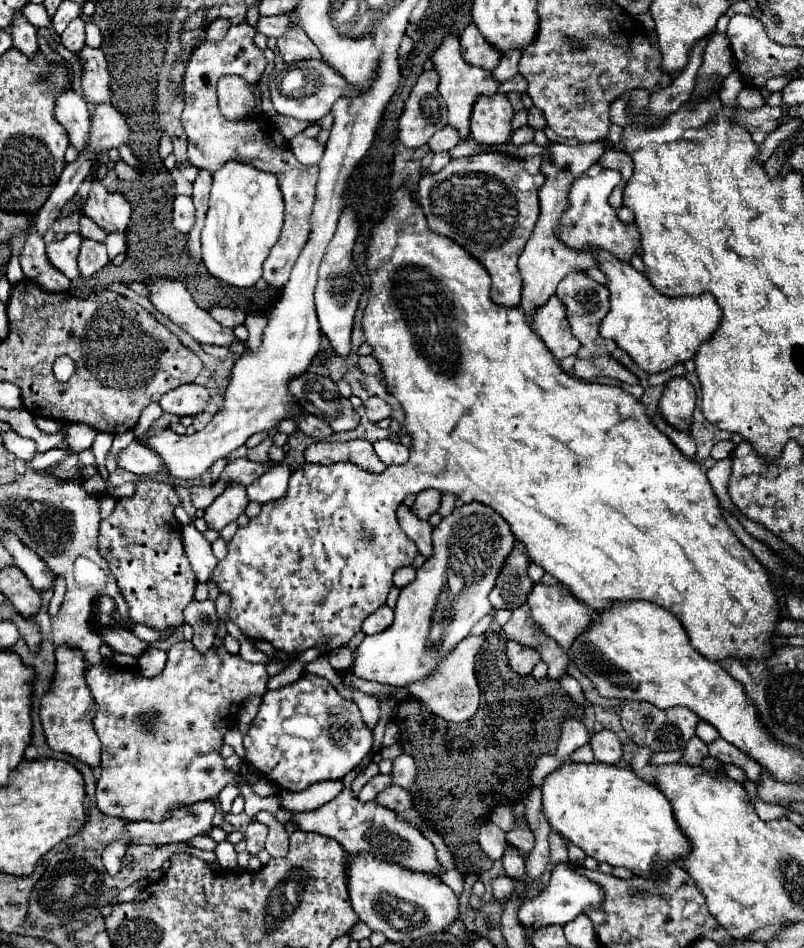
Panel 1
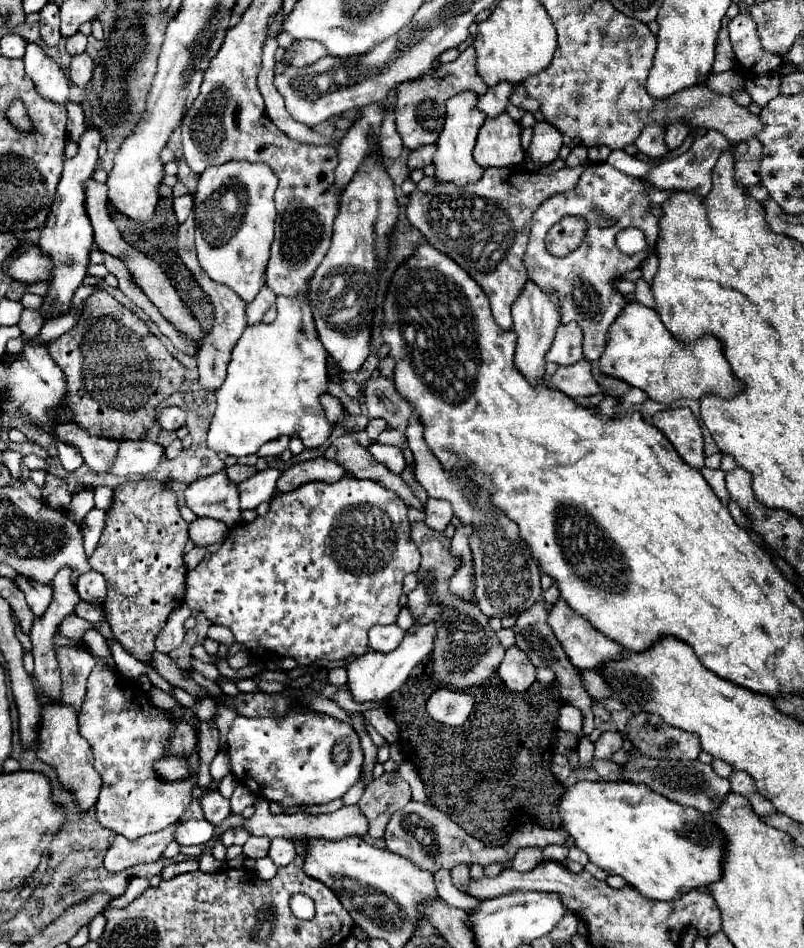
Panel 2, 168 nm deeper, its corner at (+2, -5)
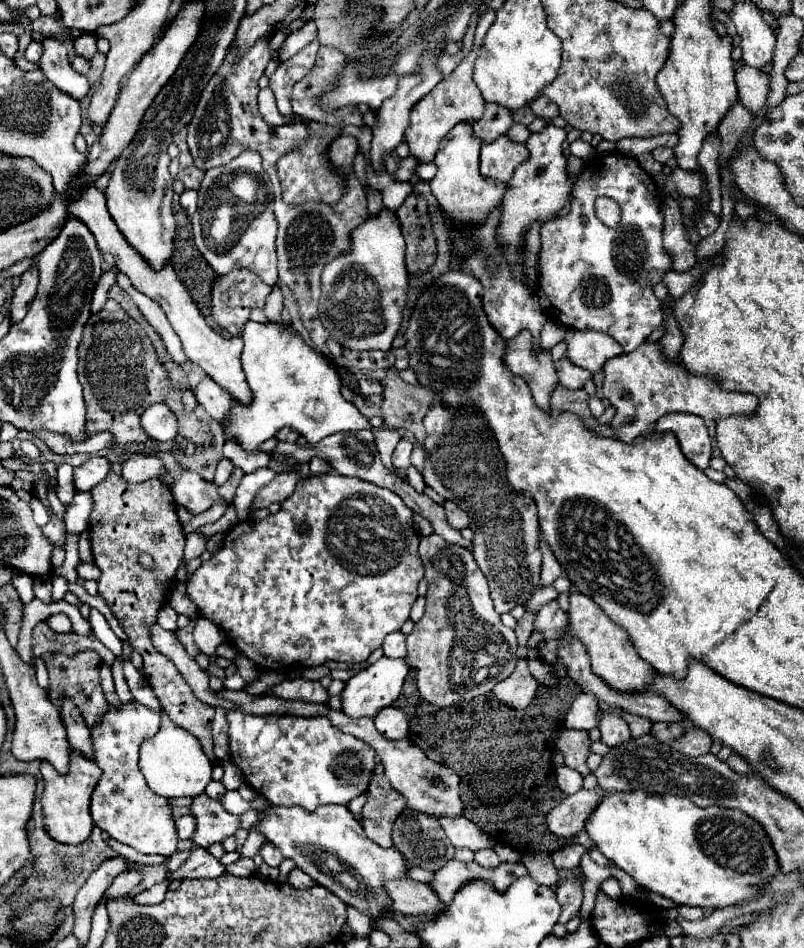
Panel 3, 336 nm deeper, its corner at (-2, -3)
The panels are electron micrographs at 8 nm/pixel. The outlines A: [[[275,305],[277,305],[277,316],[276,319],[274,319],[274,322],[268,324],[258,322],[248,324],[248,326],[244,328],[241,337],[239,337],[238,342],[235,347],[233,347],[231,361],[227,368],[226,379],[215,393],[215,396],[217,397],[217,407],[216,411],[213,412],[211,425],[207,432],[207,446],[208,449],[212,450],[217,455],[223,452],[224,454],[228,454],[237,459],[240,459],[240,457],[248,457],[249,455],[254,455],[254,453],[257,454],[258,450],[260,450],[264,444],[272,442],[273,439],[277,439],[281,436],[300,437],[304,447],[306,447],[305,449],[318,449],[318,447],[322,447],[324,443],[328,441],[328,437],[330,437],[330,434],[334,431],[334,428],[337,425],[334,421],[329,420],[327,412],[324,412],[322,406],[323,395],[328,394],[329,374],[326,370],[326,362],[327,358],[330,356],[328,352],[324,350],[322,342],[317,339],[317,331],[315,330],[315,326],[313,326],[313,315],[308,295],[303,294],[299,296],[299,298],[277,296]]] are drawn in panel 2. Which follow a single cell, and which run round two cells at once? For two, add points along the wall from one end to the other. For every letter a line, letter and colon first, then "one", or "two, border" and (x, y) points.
A: one

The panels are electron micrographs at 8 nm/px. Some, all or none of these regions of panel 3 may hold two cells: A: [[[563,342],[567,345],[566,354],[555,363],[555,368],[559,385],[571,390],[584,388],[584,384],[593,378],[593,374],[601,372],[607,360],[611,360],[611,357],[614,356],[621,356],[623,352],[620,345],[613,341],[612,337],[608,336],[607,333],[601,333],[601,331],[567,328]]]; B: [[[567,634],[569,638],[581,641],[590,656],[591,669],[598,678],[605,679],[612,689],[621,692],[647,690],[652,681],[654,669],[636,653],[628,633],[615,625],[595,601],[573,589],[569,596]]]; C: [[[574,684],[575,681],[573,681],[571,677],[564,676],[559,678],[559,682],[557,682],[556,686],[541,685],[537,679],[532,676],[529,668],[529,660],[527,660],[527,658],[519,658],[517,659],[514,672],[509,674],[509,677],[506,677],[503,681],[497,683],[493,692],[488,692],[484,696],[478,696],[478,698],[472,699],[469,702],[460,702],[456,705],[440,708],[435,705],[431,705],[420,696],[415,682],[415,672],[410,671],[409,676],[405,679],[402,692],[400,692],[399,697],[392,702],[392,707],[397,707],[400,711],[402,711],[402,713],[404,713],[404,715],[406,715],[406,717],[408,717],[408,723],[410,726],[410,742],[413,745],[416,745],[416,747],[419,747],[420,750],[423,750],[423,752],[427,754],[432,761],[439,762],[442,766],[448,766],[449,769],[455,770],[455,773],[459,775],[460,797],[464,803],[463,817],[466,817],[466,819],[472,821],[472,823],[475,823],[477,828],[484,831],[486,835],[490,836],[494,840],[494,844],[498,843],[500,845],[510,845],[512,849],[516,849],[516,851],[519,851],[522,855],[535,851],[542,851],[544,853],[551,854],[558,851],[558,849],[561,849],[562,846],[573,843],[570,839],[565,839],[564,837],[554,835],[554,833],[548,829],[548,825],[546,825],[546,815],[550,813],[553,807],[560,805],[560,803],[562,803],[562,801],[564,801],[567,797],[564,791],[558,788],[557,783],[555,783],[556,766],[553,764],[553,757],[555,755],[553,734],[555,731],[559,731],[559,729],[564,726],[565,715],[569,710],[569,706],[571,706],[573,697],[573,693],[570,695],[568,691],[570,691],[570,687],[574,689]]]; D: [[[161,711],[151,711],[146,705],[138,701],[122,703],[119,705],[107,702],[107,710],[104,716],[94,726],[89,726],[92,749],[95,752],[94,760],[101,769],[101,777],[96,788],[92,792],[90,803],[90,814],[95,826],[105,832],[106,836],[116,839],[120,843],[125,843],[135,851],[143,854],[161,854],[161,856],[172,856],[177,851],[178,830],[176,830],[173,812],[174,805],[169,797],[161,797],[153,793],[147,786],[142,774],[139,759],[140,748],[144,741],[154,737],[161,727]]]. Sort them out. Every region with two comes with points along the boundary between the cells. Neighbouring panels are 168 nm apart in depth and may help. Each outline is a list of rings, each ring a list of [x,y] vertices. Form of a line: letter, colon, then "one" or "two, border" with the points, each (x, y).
A: two, border (564, 356), (577, 366), (593, 373)
B: one
C: two, border (539, 684), (530, 705), (524, 708), (510, 707), (498, 701), (493, 692)
D: one

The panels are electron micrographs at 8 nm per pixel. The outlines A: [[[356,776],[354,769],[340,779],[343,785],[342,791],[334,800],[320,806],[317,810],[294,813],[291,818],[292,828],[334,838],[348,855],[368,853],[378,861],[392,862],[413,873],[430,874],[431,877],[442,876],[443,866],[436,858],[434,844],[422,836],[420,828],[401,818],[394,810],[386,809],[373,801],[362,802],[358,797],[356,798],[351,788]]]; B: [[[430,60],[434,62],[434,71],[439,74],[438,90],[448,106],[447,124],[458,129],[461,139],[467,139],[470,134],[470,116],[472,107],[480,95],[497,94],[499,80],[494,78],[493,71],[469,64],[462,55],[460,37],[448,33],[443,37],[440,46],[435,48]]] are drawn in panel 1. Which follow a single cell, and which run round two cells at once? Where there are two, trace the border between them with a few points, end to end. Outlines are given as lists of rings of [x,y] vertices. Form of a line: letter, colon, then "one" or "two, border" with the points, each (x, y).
A: one
B: one

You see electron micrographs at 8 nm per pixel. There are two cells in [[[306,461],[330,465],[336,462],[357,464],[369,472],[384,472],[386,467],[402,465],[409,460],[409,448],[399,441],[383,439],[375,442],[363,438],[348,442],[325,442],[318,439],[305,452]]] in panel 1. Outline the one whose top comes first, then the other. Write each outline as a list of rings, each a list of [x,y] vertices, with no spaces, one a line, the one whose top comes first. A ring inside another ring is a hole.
[[[363,438],[348,442],[325,442],[318,439],[305,452],[306,461],[315,464],[330,465],[336,462],[357,464],[369,472],[384,472],[386,464],[380,461],[374,450],[373,442]]]
[[[383,439],[373,442],[373,445],[380,461],[386,464],[387,467],[402,465],[409,460],[409,448],[399,441]]]

